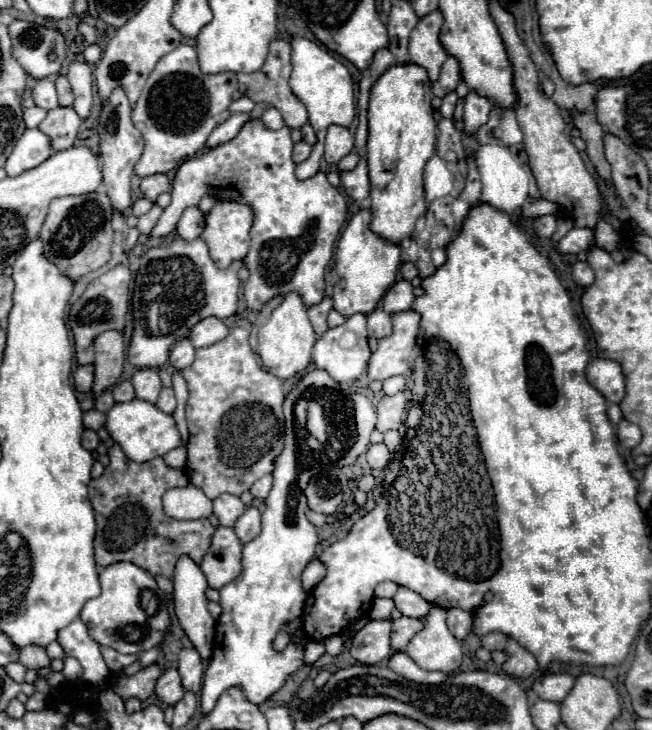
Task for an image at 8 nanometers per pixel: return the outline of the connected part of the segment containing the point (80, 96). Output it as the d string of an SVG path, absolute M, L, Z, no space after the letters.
M72 62L68 80L74 90L74 110L80 118L88 118L92 110L92 70L86 62Z

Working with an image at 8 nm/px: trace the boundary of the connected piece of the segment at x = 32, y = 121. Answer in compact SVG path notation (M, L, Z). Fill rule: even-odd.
M32 106L32 108L26 108L26 110L24 110L24 122L26 122L26 128L36 128L44 118L46 118L46 110L44 110L44 108Z

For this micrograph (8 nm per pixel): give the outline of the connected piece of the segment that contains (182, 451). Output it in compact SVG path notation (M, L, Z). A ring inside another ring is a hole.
M184 446L174 448L172 452L168 452L168 454L164 456L164 460L166 460L166 464L172 466L172 468L184 468L184 464L186 464L186 448L184 448Z

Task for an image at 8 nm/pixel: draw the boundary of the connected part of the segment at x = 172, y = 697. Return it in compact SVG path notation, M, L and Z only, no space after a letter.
M168 668L156 682L154 694L160 702L164 702L166 706L174 706L182 696L184 696L184 688L180 684L180 676L176 668Z

